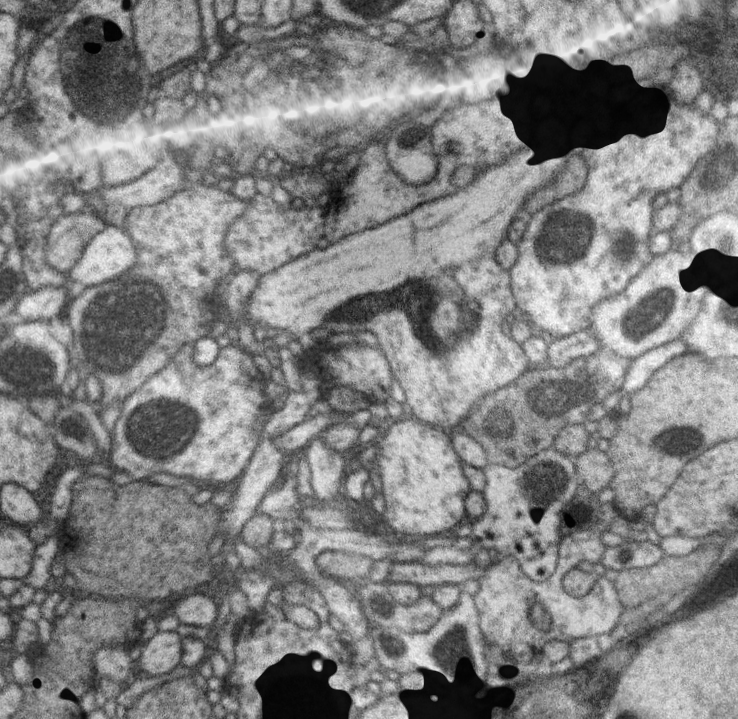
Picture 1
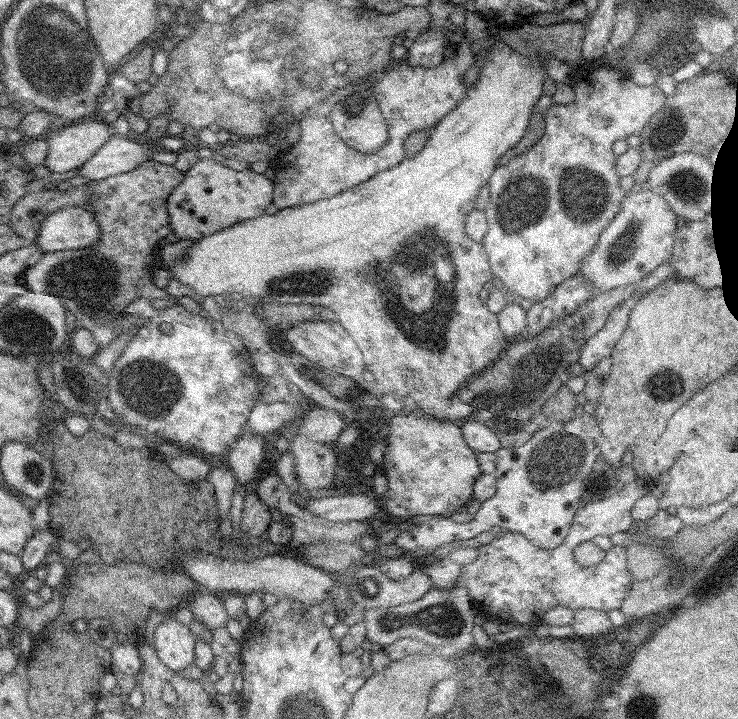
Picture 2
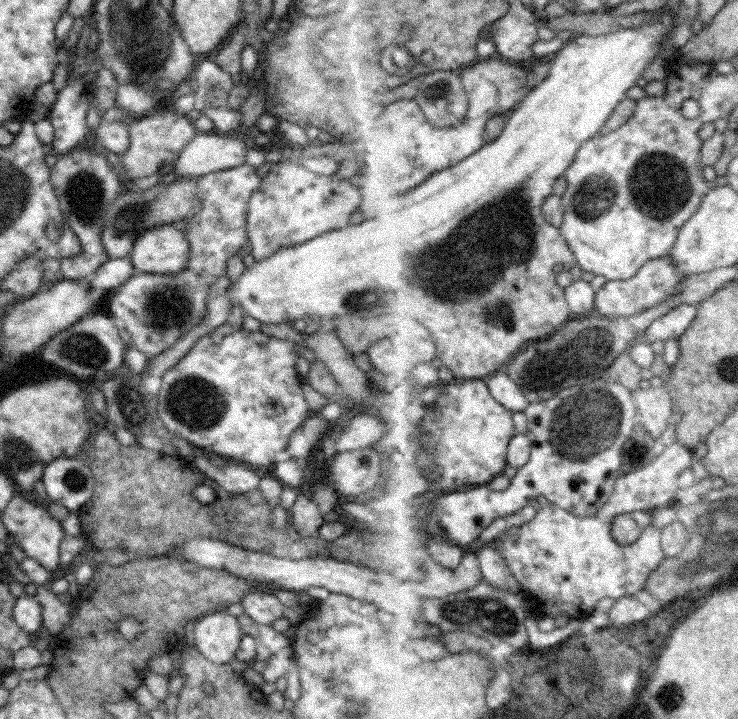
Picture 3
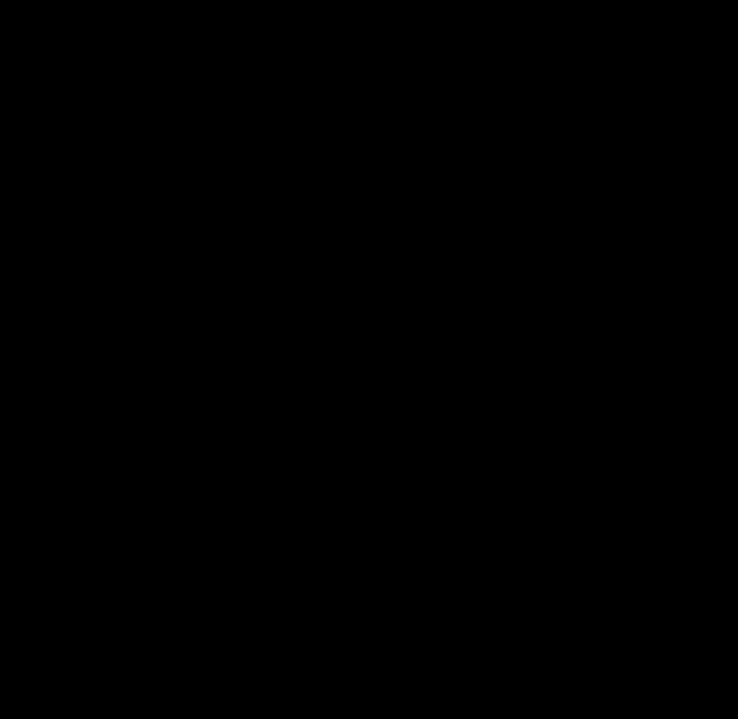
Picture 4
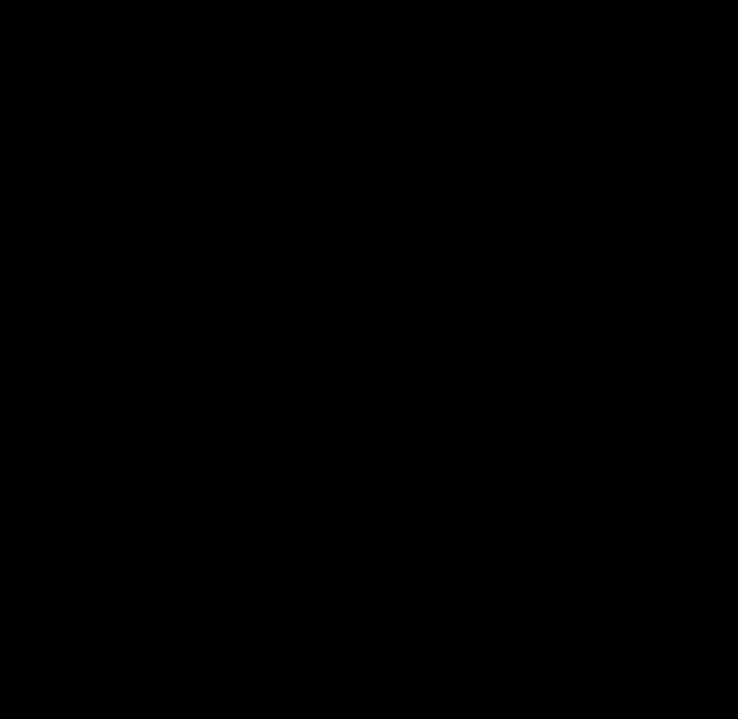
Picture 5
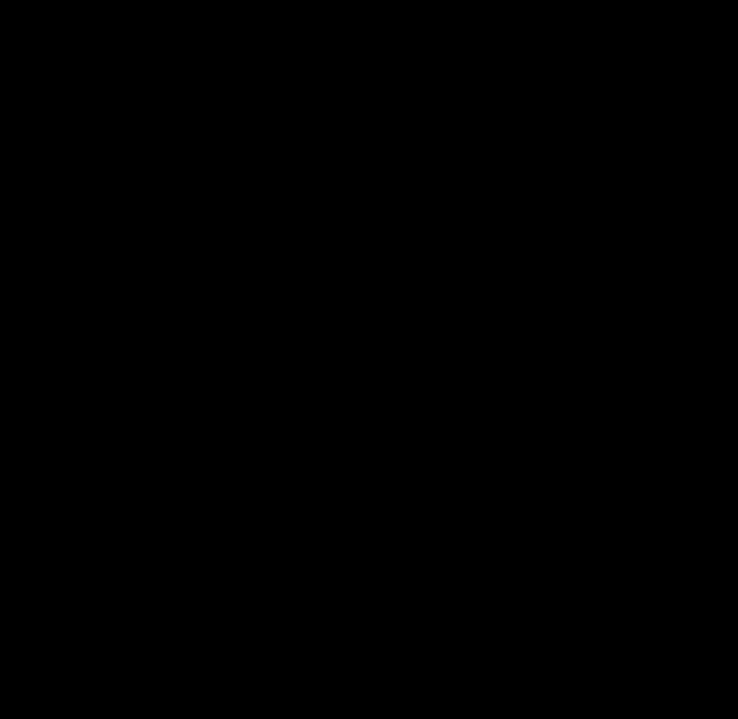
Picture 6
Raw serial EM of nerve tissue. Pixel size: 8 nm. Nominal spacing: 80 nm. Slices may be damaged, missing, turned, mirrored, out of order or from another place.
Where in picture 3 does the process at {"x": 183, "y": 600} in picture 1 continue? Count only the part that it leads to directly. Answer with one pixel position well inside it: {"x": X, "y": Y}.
{"x": 262, "y": 607}

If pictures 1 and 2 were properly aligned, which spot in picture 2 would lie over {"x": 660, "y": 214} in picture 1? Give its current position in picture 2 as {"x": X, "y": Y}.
{"x": 618, "y": 163}

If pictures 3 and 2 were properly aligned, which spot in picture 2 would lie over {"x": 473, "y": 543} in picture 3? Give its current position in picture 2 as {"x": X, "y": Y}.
{"x": 423, "y": 562}

